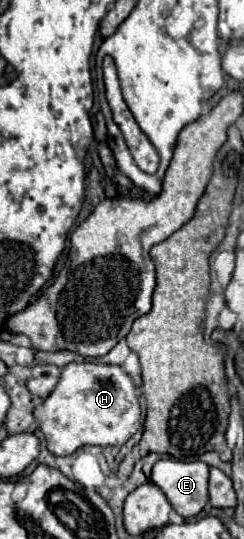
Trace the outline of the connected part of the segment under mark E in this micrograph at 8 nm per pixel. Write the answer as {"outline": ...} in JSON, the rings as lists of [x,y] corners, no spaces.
{"outline":[[[159,460],[153,466],[151,482],[165,492],[175,512],[183,518],[197,516],[209,500],[209,466],[200,460]]]}

